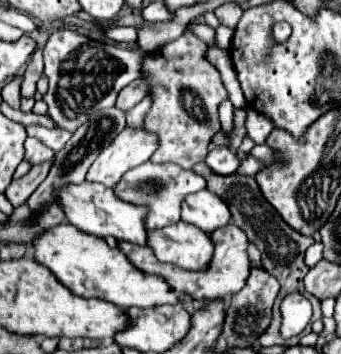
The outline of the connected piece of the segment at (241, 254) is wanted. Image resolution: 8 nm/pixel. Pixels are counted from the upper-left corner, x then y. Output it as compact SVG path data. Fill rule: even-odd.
M226 224L226 226L218 228L218 230L214 230L210 234L210 240L214 244L214 256L208 262L208 266L204 270L200 270L200 272L190 272L190 270L184 270L184 268L176 266L176 264L162 264L148 246L138 246L138 244L130 244L130 242L118 242L118 248L144 274L154 274L154 276L164 278L172 286L172 290L176 294L180 294L180 296L188 294L192 300L212 302L212 300L224 300L226 296L232 296L238 290L242 290L242 286L246 284L248 274L250 274L250 260L248 260L248 254L246 254L248 238L238 226Z

